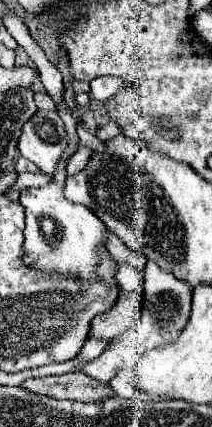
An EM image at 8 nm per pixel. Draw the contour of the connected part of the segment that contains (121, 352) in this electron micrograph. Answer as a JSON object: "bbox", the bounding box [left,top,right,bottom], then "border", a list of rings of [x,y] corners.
{"bbox":[83,262,193,384],"border":[[[147,262],[141,318],[129,330],[125,330],[125,334],[113,338],[109,342],[109,346],[105,348],[105,352],[99,358],[95,358],[93,362],[89,362],[83,368],[83,372],[95,380],[107,384],[121,368],[139,360],[147,350],[161,346],[161,342],[175,342],[177,334],[181,334],[181,330],[185,328],[185,322],[189,322],[191,296],[193,296],[191,286],[185,286],[185,282],[175,278],[171,272],[161,272],[161,268],[155,262]]]}

